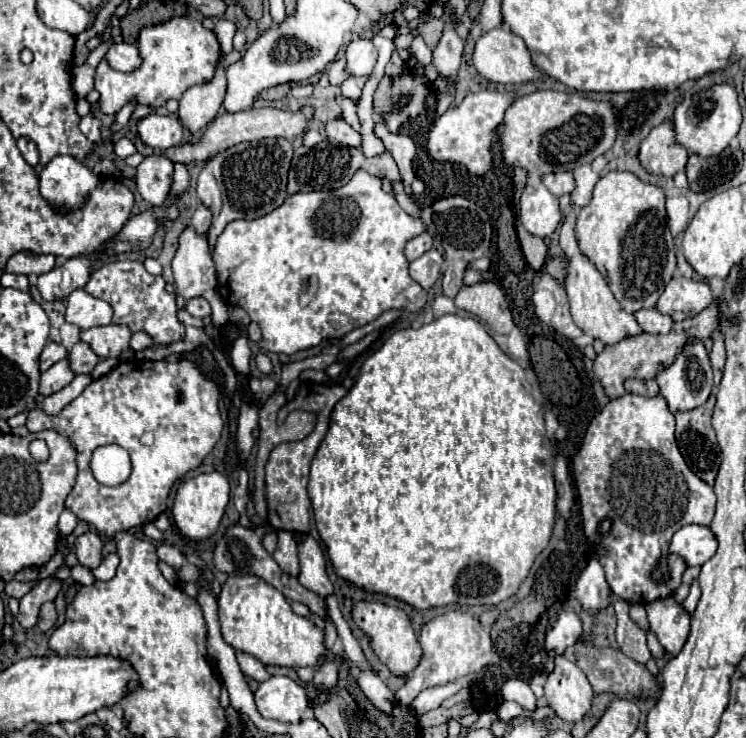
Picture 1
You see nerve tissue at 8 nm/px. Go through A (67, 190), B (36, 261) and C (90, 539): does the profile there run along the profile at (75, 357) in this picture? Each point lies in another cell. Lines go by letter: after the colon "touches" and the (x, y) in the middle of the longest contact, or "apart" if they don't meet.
A: apart
B: apart
C: apart

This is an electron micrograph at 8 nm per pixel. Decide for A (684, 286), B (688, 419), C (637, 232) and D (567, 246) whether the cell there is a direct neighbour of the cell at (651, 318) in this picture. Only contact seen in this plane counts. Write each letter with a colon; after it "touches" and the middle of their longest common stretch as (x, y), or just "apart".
A: touches (664, 313)
B: apart
C: touches (644, 307)
D: touches (637, 322)

